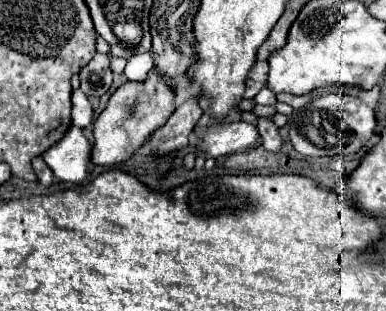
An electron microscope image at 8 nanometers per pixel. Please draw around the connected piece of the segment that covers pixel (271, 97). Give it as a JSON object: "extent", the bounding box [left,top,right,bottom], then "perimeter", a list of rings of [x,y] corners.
{"extent":[254,86,278,106],"perimeter":[[[266,86],[254,98],[254,101],[257,105],[267,106],[275,106],[278,103],[276,95]]]}

